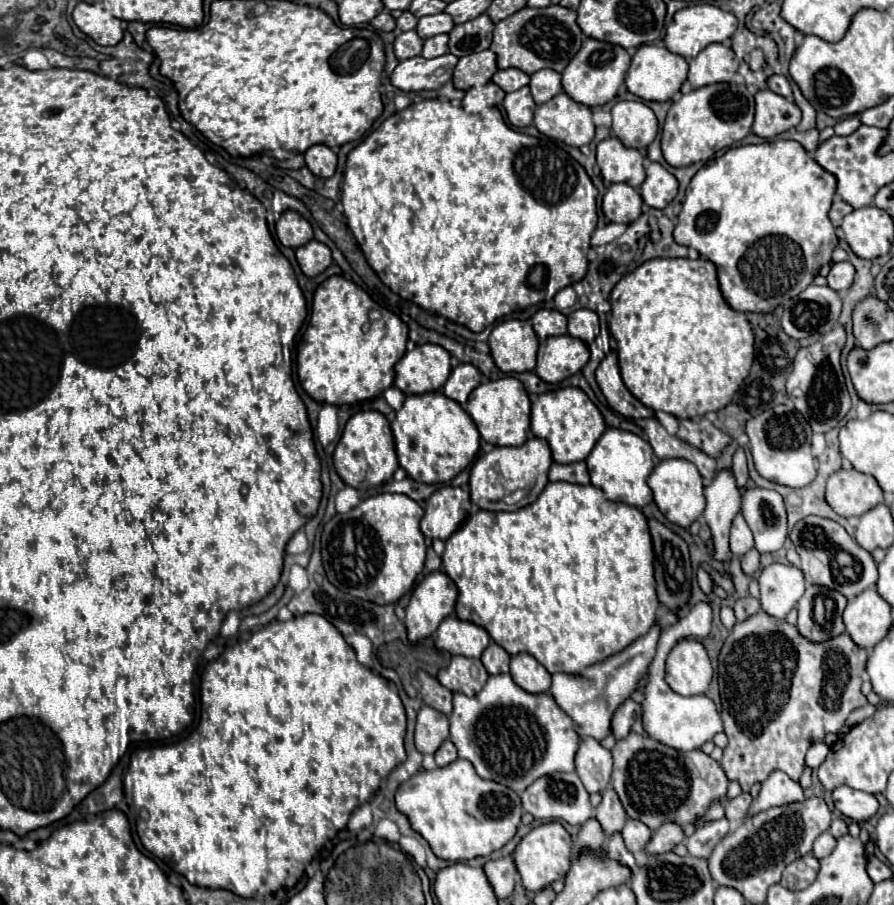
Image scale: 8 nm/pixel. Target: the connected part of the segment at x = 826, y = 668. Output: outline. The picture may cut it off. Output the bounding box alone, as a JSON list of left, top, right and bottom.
[719,611,867,793]

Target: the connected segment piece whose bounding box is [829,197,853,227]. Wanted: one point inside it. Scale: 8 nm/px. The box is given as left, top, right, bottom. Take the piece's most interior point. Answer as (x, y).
(840, 208)

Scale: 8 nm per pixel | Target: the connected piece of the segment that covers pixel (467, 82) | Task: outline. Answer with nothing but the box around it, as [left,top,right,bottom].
[453,51,497,91]

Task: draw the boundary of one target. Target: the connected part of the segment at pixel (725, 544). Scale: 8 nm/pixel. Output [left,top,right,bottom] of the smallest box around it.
[705,471,741,563]

